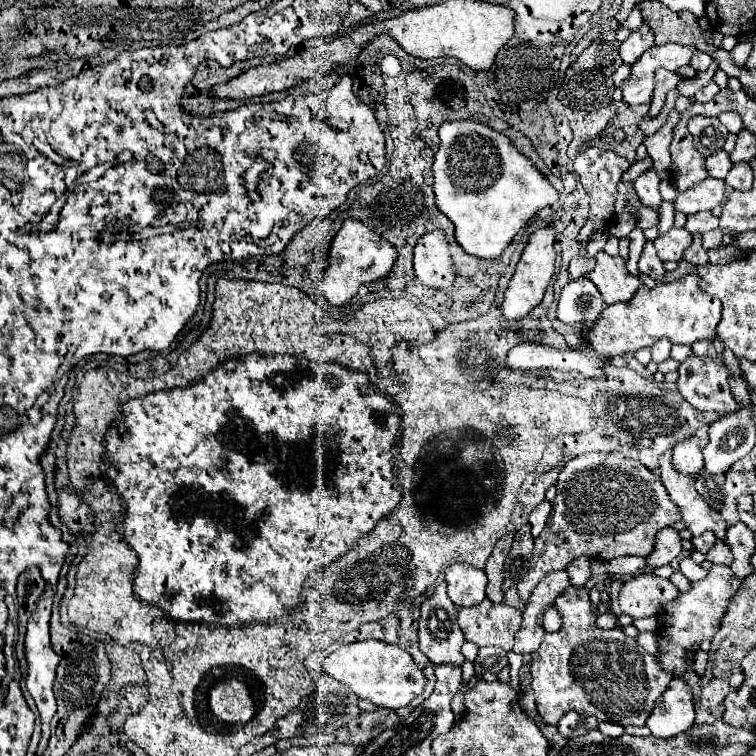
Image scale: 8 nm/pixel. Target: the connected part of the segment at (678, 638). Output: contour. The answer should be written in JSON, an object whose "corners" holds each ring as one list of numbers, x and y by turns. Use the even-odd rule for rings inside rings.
{"corners":[[713,565,707,573,707,577,703,581,691,583,691,589,687,593,679,593,679,597,675,601,671,601,659,609,657,619,657,645,659,645,659,655,657,661,661,665,663,671,671,673,675,679,681,679,683,683,687,683,691,687,693,693,693,701,701,699,701,677,695,673,693,663,687,659,687,653,697,647,703,641,711,641,717,635,717,629,721,627,723,617,727,615,727,607,733,599,733,595,741,589,743,579,739,579,737,575,733,575,733,571,727,565]]}

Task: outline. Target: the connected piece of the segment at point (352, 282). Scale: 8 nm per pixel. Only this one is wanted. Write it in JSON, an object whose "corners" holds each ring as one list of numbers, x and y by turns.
{"corners":[[347,219,331,243,329,265,327,265,325,277,321,281,321,291,327,299,327,303,333,307,341,307,341,305,349,303,363,285,369,285,373,281,383,279,385,275,389,275,396,258,396,249,389,241,385,241,375,231,371,231,365,223,361,223,357,219]]}

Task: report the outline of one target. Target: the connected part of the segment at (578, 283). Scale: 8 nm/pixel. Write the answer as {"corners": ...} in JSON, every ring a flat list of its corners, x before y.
{"corners":[[587,277,575,279,561,289,559,303,557,303,557,317,563,323,579,325,579,323,593,323,597,315,603,311,605,303,601,293]]}

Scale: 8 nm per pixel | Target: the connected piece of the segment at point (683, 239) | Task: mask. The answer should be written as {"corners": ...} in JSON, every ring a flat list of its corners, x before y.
{"corners":[[669,229,667,233,659,235,653,243,657,247,657,253,661,261,681,261,685,249,691,245,691,233,685,229]]}

